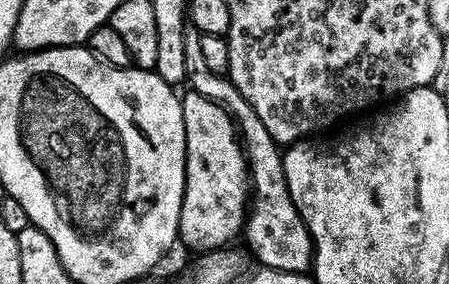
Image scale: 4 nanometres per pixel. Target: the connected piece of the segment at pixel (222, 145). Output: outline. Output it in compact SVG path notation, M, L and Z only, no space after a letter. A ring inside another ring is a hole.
M188 90L180 99L180 107L186 128L186 160L178 238L195 252L218 250L243 231L248 216L248 159L244 157L236 124L223 106Z

